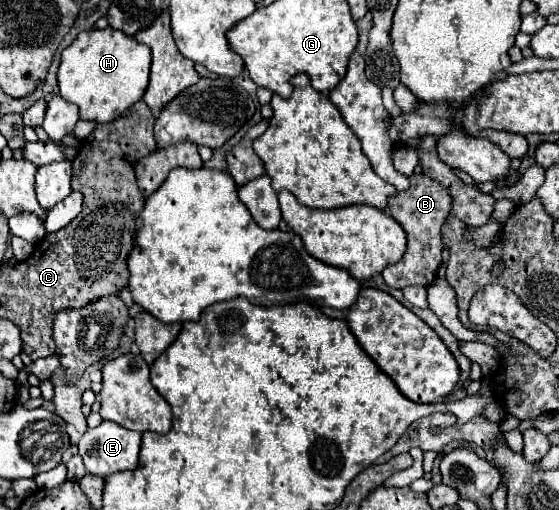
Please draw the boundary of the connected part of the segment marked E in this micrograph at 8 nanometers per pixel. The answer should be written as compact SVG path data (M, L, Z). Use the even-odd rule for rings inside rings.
M102 421L82 435L78 453L82 455L88 473L108 477L116 471L136 467L140 441L142 433L128 431L112 421Z

